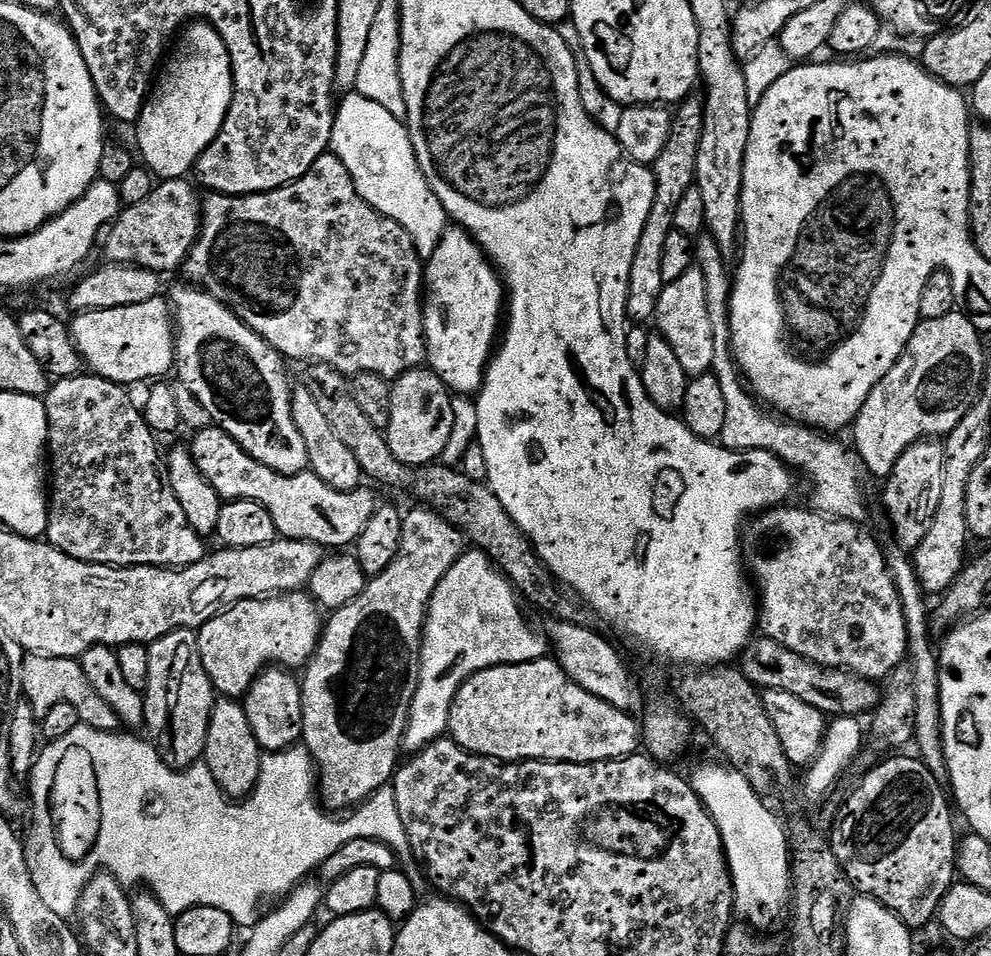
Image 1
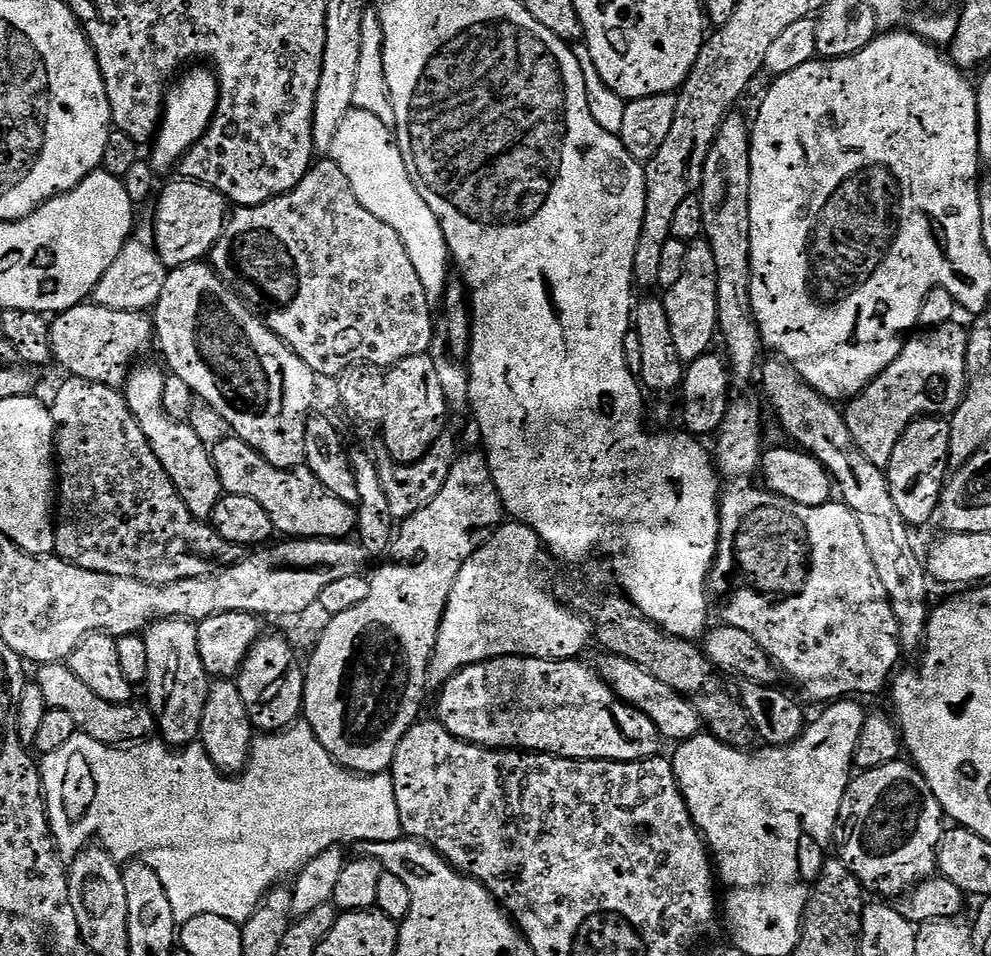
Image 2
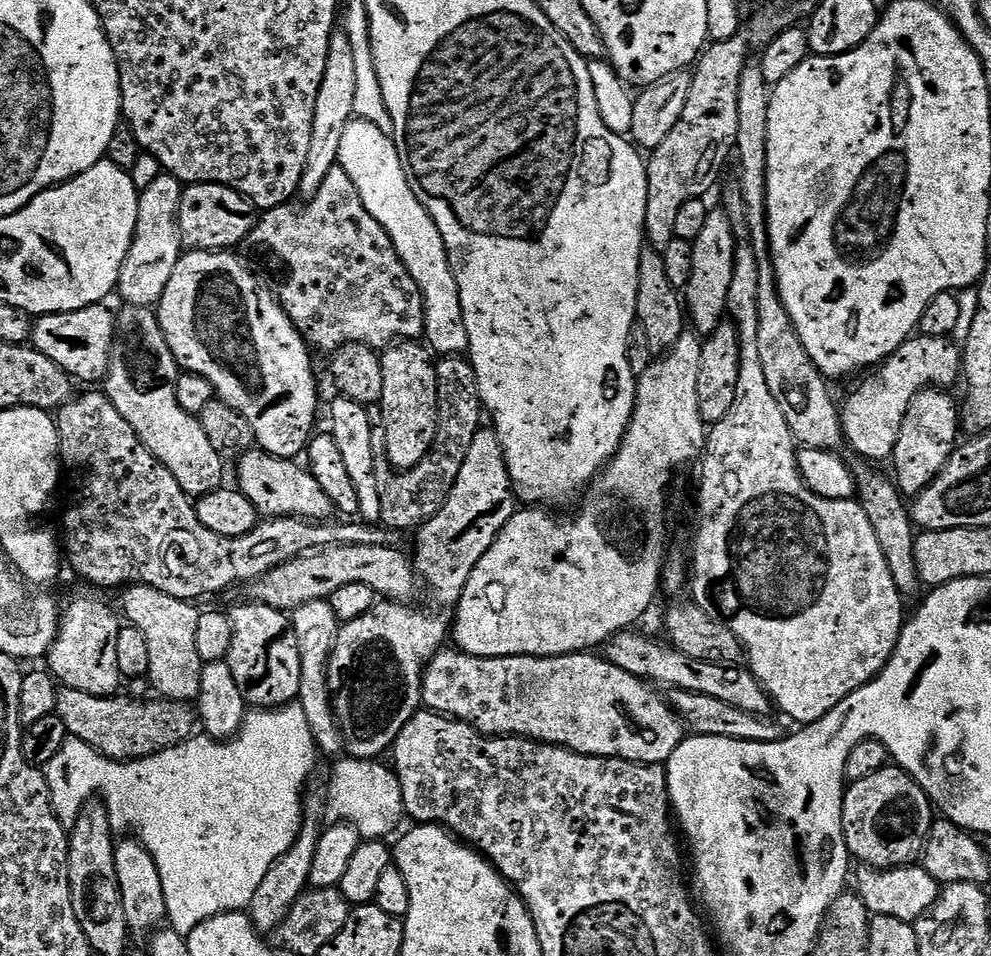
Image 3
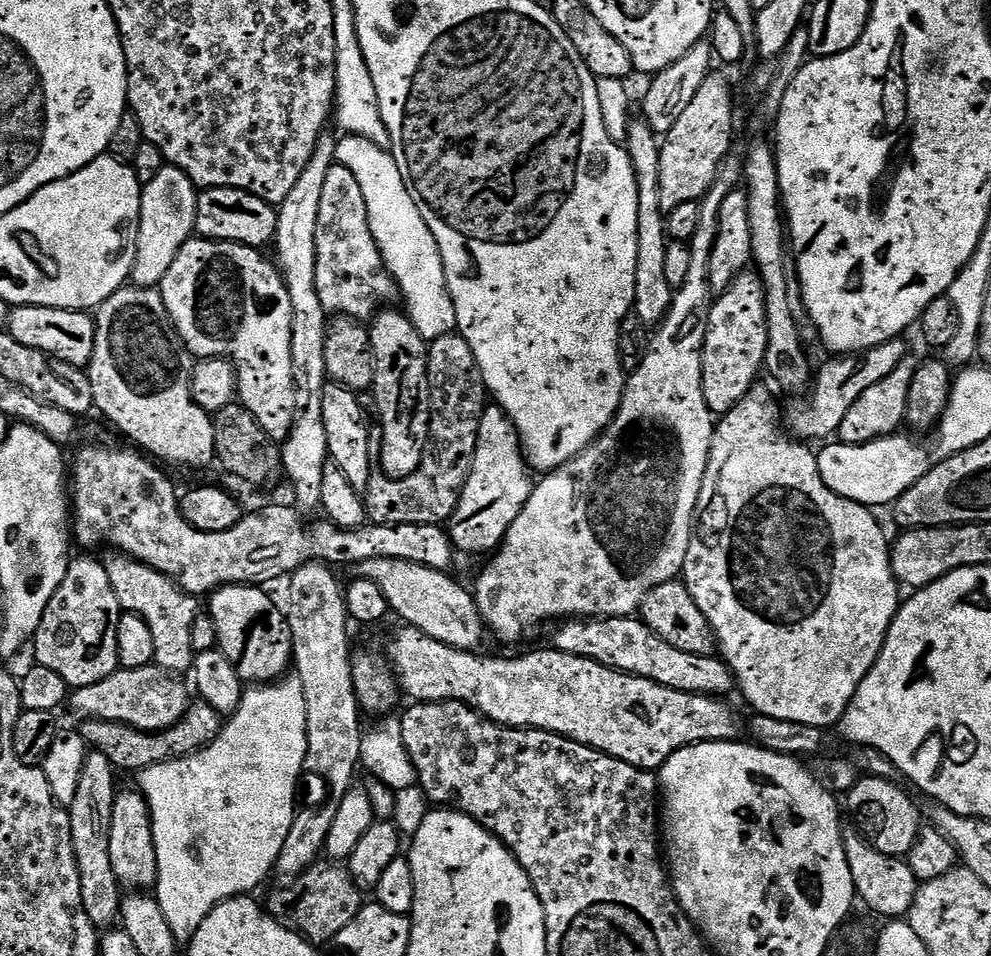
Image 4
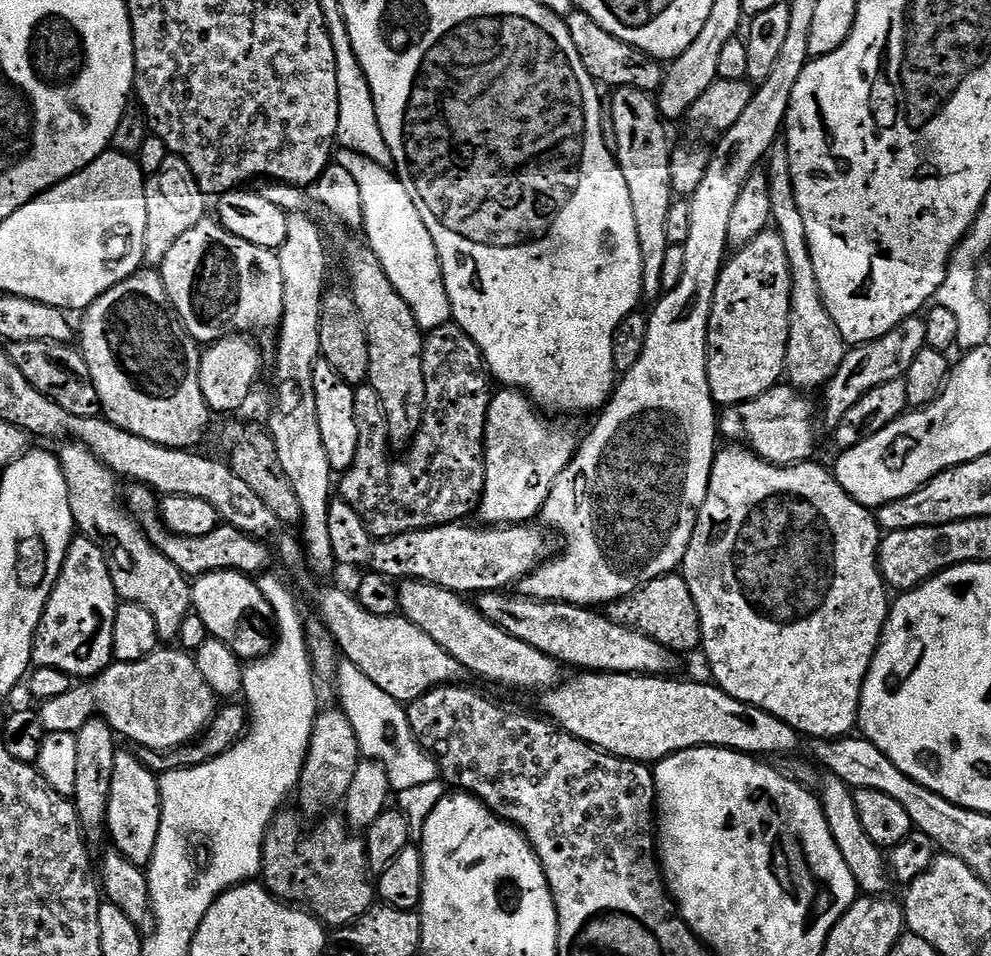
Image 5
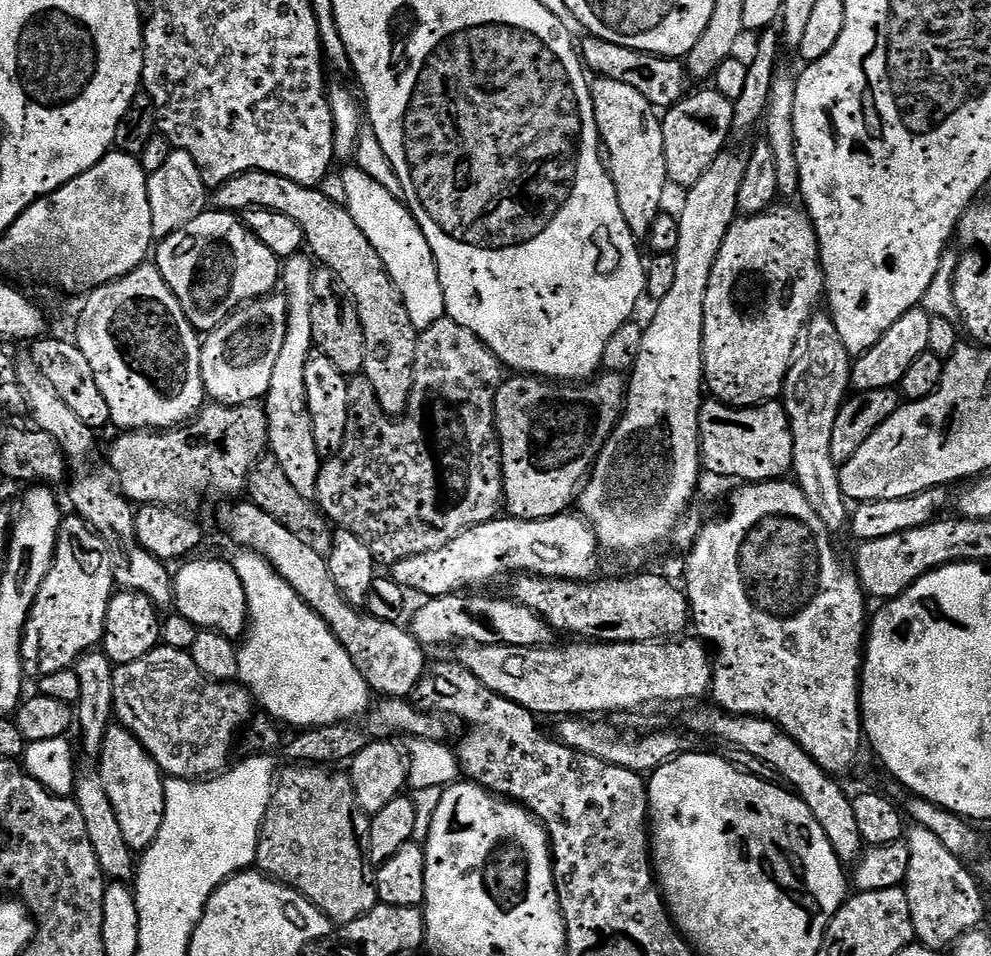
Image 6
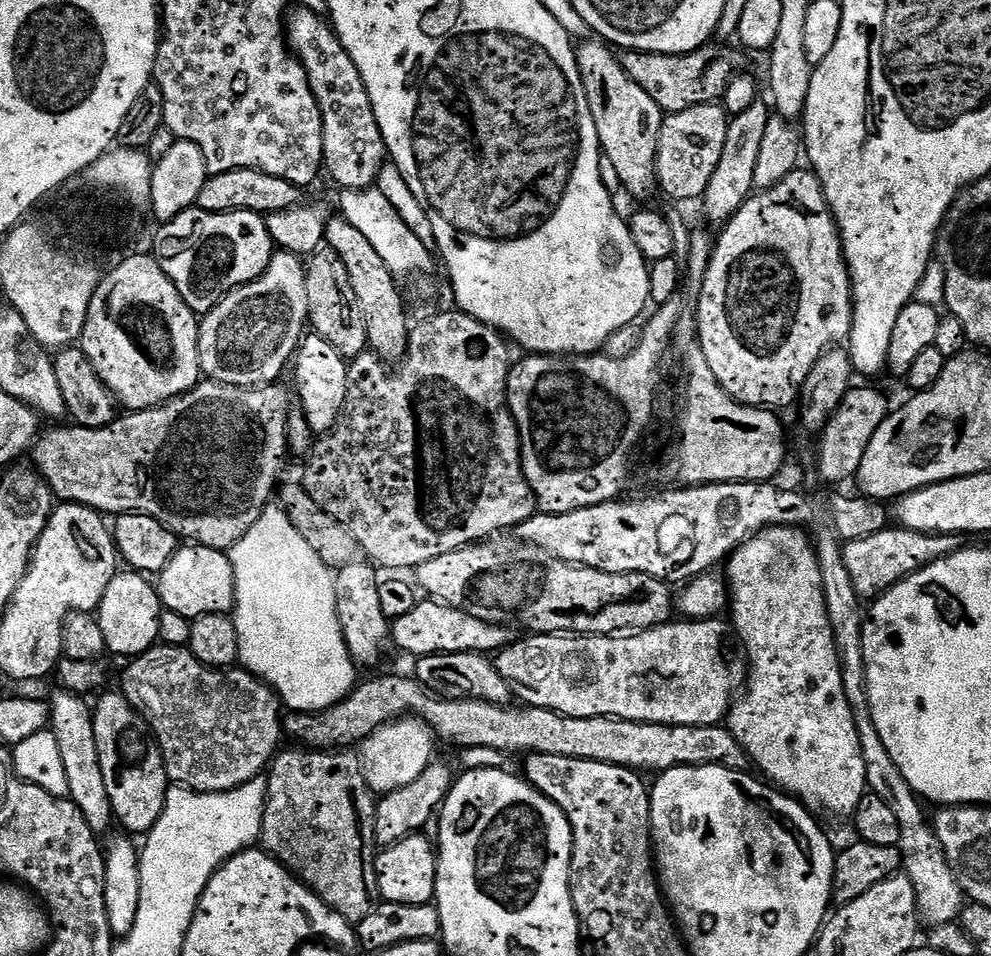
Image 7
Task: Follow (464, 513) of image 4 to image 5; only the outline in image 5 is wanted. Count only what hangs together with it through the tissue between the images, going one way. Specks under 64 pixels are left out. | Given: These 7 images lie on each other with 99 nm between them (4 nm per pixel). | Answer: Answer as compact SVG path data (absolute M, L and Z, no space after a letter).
M500 390L491 397L485 416L483 461L484 488L478 508L485 525L520 526L539 515L556 476L578 447L578 435L572 428L548 433L536 421L534 405L523 392Z

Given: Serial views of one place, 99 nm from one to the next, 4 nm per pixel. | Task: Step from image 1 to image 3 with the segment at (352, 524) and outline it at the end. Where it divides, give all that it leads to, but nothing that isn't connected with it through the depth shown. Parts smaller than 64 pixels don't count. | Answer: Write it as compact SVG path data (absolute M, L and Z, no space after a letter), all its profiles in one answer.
M256 446L241 452L235 464L238 490L250 498L250 502L254 502L261 517L298 516L302 520L313 522L328 522L333 519L334 509L330 498L326 498L326 492L322 486L318 486L318 478L314 478L314 474L303 463L271 456Z

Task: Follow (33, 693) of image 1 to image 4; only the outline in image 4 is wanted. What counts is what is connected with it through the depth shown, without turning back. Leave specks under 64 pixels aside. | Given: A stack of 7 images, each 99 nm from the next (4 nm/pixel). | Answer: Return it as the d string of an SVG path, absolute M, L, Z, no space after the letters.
M201 701L189 703L180 720L161 732L142 732L117 721L85 719L82 724L78 731L89 749L104 754L113 769L138 774L143 768L169 764L202 750L220 733L222 716L208 703Z

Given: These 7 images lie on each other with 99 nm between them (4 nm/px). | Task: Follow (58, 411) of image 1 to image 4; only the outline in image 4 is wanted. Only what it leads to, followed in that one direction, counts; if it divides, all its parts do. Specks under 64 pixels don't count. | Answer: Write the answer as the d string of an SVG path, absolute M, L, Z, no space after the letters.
M88 444L77 450L76 461L73 464L71 461L70 464L70 508L74 513L75 543L77 540L84 550L92 550L88 548L96 548L99 544L109 544L110 547L116 548L112 550L117 553L128 555L162 573L188 595L204 596L215 592L217 588L225 588L228 584L268 586L271 580L284 575L287 577L309 562L329 566L348 563L358 565L370 558L392 558L402 562L414 562L427 568L451 569L454 549L445 529L435 524L378 525L368 522L358 528L340 528L331 520L320 518L317 524L307 528L304 525L305 517L295 507L268 504L261 512L252 512L249 516L247 513L240 523L230 530L199 532L191 528L180 513L180 501L175 486L155 468L157 465L147 455L128 448Z

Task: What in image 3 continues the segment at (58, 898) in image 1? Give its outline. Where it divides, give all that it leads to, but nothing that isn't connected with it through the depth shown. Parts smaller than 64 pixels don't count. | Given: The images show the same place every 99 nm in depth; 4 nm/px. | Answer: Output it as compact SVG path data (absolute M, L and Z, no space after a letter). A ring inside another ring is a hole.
M293 702L284 705L282 708L261 708L247 713L238 730L236 737L230 740L214 740L207 734L193 735L191 740L183 740L178 746L162 750L158 754L150 754L141 760L111 760L106 758L98 750L86 746L86 742L69 738L54 754L54 758L46 766L46 775L48 777L48 789L52 799L52 811L65 826L70 826L78 818L78 814L84 808L89 800L102 795L102 803L110 813L110 826L113 833L128 834L139 839L145 850L152 855L154 862L158 866L158 874L162 874L162 894L166 894L166 910L168 911L167 923L174 929L179 936L188 937L202 922L214 918L217 914L226 914L227 912L239 912L247 909L250 898L254 898L254 890L258 890L262 878L266 878L266 870L290 850L294 838L300 829L302 819L302 797L305 795L306 787L304 783L308 780L308 775L312 772L312 767L316 764L318 749L314 738L310 734L310 726L306 722L306 714L302 710L299 702ZM341 759L332 768L332 777L326 787L326 812L333 821L354 826L364 840L384 840L405 819L402 802L402 786L398 782L395 771L387 763L369 762L367 760Z

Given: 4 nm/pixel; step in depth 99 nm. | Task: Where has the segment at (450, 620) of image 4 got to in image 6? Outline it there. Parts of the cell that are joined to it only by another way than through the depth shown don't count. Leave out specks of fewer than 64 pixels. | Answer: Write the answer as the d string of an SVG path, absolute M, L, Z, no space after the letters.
M688 639L647 644L576 642L580 644L568 644L565 648L464 644L458 662L494 694L502 694L502 698L510 698L541 717L568 718L573 714L614 712L640 708L643 704L676 704L679 700L707 697L714 660L699 639Z

